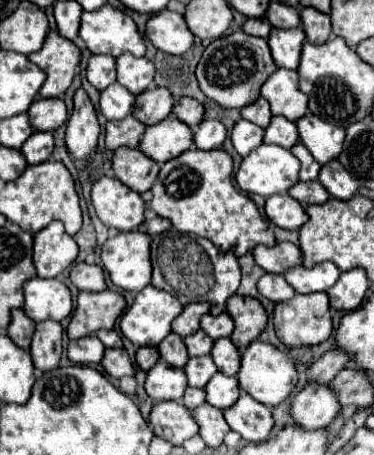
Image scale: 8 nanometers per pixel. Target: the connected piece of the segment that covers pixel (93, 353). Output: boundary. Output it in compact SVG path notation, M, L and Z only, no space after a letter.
M87 336L81 340L69 342L67 356L73 364L99 364L101 356L105 354L105 346L97 336Z

